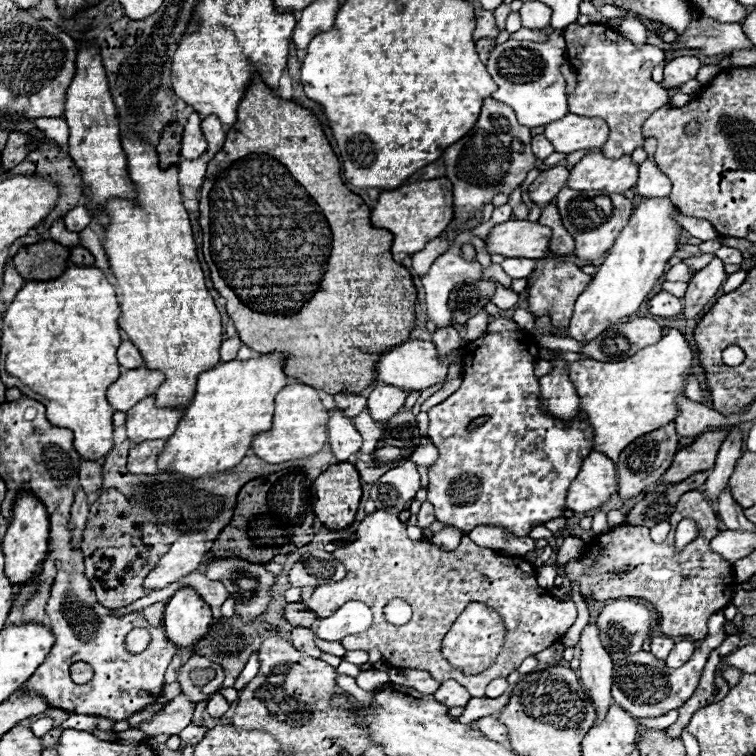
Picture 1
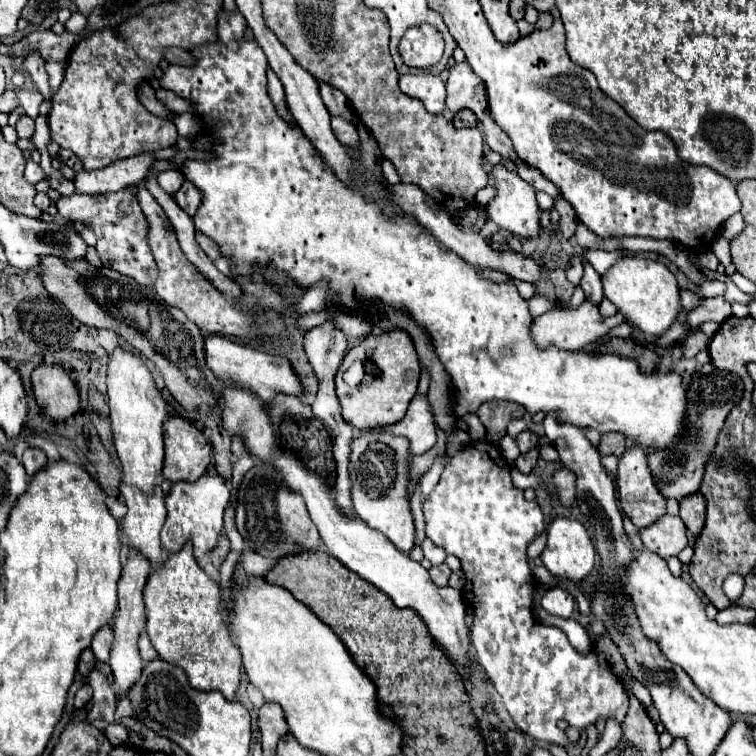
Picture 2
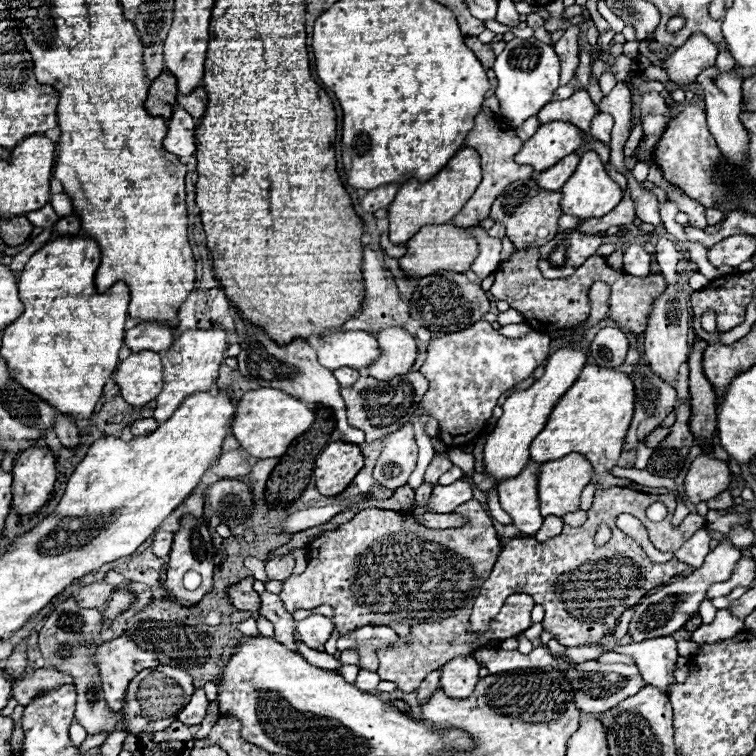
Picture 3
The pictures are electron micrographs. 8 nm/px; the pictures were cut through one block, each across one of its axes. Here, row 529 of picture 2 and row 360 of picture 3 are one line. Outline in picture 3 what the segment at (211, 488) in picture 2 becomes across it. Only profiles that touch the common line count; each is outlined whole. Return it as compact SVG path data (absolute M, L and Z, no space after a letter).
M186 330L182 336L176 338L176 342L166 350L166 354L162 356L162 364L164 364L164 388L162 392L156 396L156 410L154 410L154 418L158 422L168 420L174 410L192 394L196 392L208 392L212 388L212 384L218 378L218 368L224 360L224 352L226 352L226 338L228 332L226 330Z

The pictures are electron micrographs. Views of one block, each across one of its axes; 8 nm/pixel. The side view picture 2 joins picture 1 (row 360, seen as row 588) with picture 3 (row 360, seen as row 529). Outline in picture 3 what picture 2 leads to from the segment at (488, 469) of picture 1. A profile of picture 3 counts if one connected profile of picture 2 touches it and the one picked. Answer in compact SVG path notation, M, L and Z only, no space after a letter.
M486 320L436 338L428 344L428 356L420 368L430 382L420 408L440 422L440 436L448 444L466 444L482 432L502 392L526 380L548 358L548 346L546 334L532 330L524 338L506 338Z

